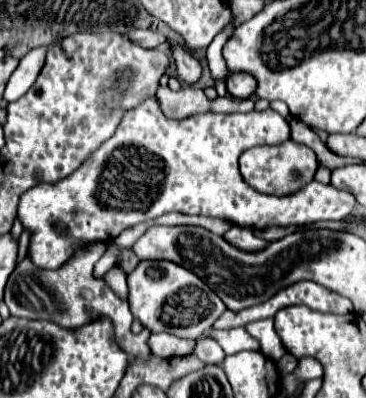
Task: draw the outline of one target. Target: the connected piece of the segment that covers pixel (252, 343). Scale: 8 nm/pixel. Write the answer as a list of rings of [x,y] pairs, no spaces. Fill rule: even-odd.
[[[237,327],[237,329],[227,329],[227,331],[219,331],[219,329],[211,329],[207,331],[221,347],[227,355],[245,351],[245,349],[253,349],[257,351],[257,341],[245,331],[245,327]]]

